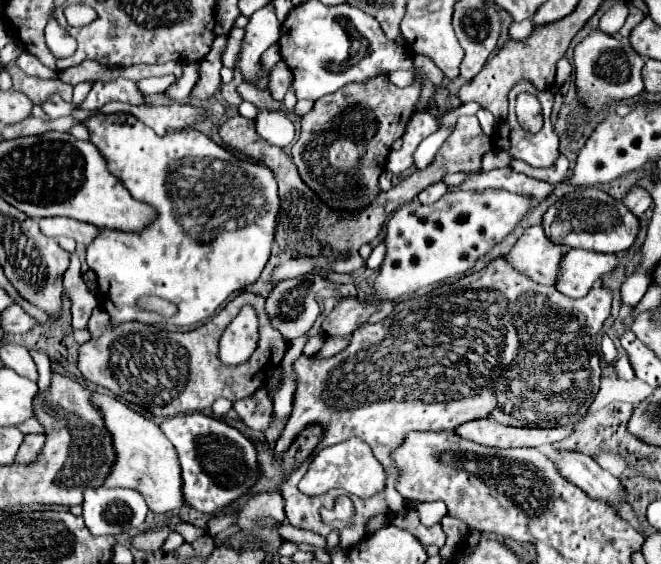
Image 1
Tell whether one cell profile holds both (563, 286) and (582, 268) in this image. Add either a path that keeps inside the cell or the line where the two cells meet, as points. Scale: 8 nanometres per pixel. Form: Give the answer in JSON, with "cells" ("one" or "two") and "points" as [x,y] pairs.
{"cells":"one","points":[[570,272]]}

